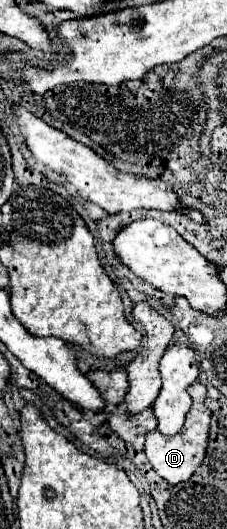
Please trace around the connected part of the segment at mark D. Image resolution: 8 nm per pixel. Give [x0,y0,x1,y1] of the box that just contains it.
[143,383,211,485]

